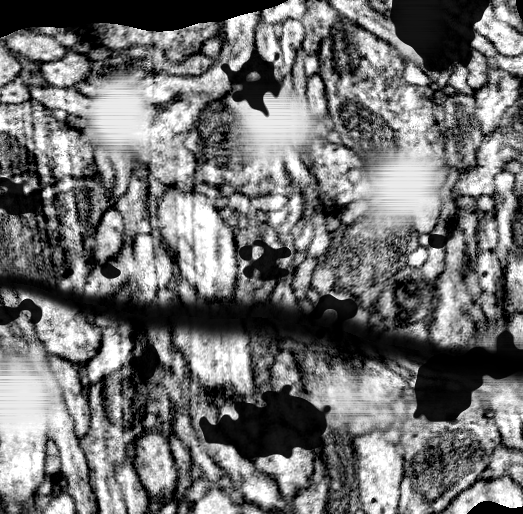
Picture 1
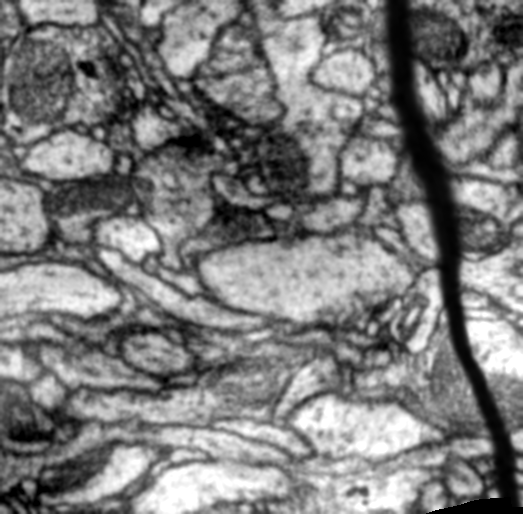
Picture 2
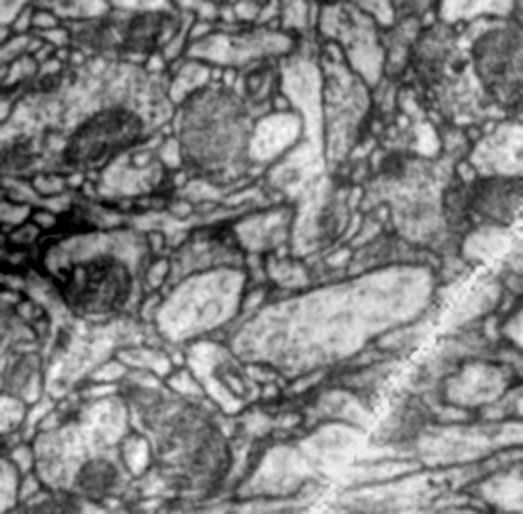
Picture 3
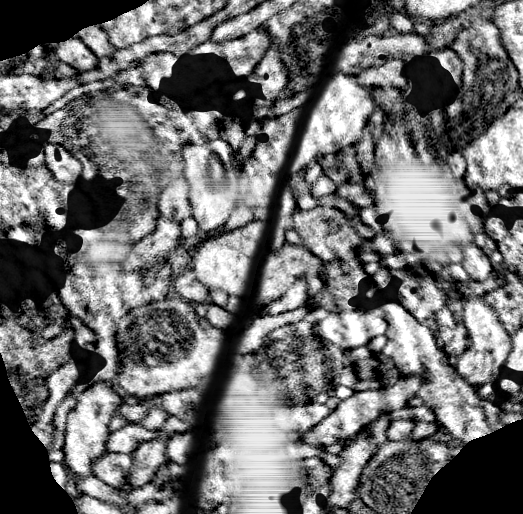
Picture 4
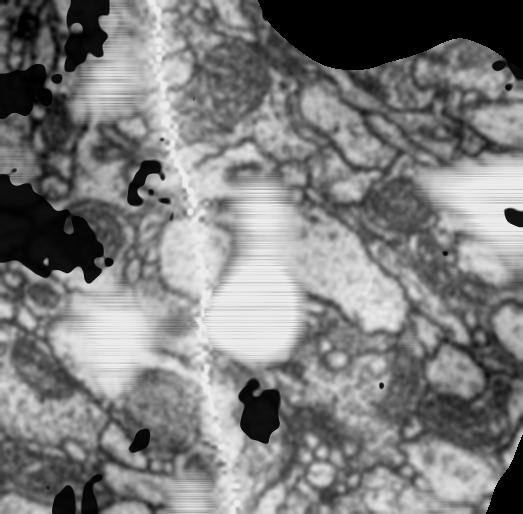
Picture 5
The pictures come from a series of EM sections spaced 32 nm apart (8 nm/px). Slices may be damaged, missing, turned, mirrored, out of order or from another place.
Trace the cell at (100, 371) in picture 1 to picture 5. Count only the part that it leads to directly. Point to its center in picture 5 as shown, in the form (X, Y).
(343, 183)

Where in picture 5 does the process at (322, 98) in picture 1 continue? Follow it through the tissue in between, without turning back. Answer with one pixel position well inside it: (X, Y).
(1, 308)

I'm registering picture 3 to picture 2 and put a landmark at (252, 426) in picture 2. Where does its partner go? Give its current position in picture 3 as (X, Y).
(382, 466)

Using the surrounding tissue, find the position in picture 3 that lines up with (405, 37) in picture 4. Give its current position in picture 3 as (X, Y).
(486, 309)

